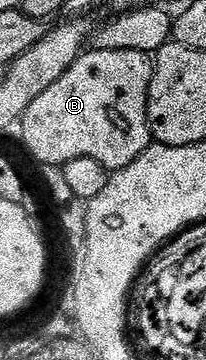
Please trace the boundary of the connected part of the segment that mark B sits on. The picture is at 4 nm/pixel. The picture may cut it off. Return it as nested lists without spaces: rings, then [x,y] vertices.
[[[140,50],[83,51],[69,70],[22,115],[20,129],[26,148],[39,165],[66,164],[72,158],[96,158],[107,170],[136,162],[152,143],[148,94],[154,73],[151,53]]]

